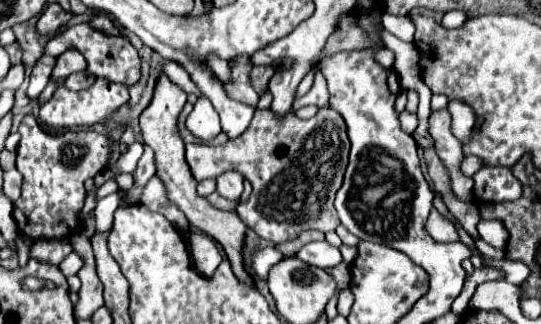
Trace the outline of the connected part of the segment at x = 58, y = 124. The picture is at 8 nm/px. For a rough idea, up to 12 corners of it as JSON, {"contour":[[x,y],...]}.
{"contour":[[95,77],[55,91],[39,119],[55,133],[105,123],[129,101],[125,83]]}

